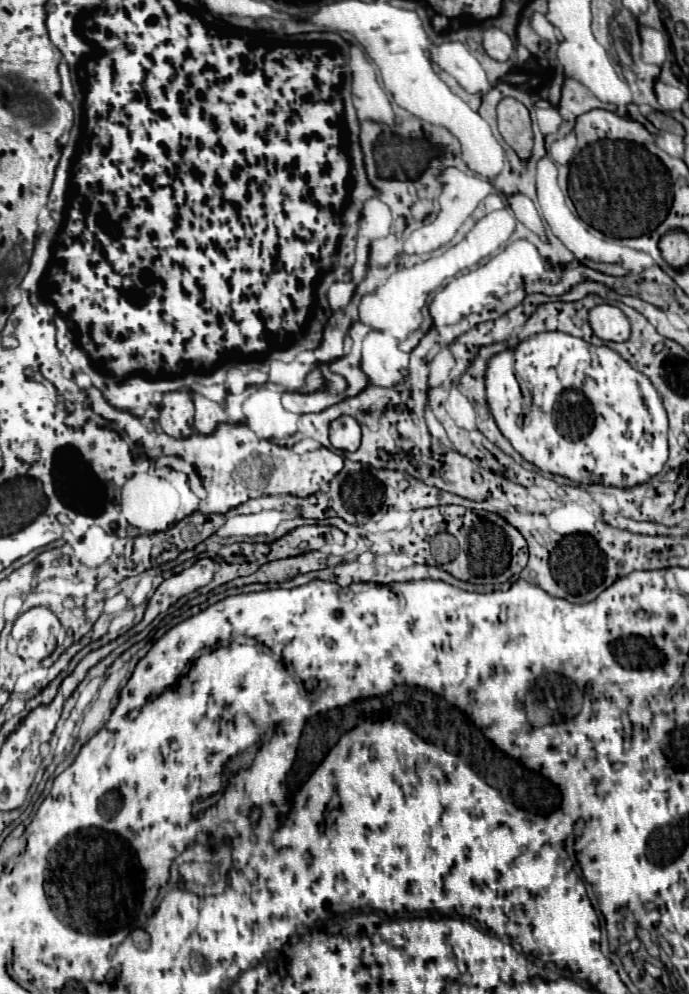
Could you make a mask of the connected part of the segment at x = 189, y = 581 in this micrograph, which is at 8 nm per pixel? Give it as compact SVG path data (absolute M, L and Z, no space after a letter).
M201 558L193 566L185 568L183 572L167 578L157 588L157 592L153 594L153 598L149 600L145 616L143 616L143 622L141 622L141 628L149 626L157 614L165 612L181 596L191 594L193 590L207 586L213 580L213 574L215 574L215 562L211 558Z

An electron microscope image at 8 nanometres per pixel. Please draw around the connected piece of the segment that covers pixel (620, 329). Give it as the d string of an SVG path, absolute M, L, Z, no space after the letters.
M597 304L595 308L591 308L589 324L593 332L605 342L609 340L623 342L629 338L629 332L631 332L631 324L627 316L617 306L611 306L611 304Z

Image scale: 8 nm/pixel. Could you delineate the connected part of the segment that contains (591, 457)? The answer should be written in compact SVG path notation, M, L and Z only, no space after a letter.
M559 330L539 332L535 336L529 336L527 340L519 342L513 350L505 350L505 352L491 356L491 360L487 362L487 372L485 372L485 398L487 398L489 410L495 418L495 424L499 426L503 436L511 442L511 446L527 462L535 464L543 472L559 474L559 476L565 476L565 478L569 478L573 482L581 482L581 484L605 484L605 486L631 488L631 486L643 484L649 478L653 478L655 474L659 474L665 460L667 460L667 414L665 414L665 408L659 400L657 390L653 388L651 380L643 372L631 368L631 364L627 364L627 360L623 360L609 346L593 346L593 344L585 342L583 338L575 338L575 336L559 332Z

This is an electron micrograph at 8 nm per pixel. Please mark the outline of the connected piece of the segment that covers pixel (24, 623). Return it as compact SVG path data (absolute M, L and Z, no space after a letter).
M37 606L15 620L11 636L17 642L17 654L21 658L43 660L55 650L59 630L59 618L49 608Z

